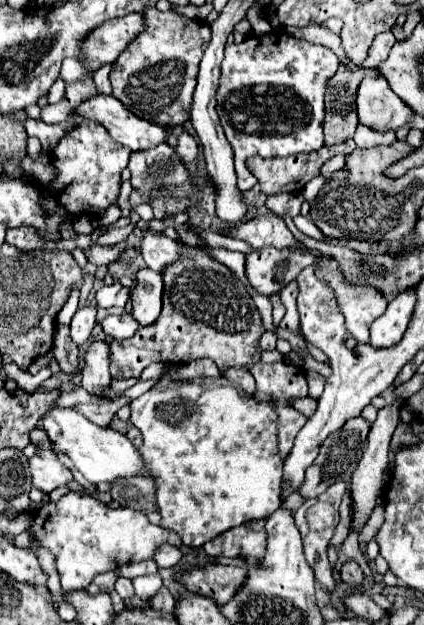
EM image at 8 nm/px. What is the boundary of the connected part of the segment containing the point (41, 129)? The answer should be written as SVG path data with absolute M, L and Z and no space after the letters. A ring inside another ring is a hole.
M75 116L75 120L65 120L61 124L45 124L45 122L39 122L39 120L33 120L33 118L27 118L25 120L25 130L29 136L35 136L39 138L43 150L51 152L55 148L55 144L73 128L77 128L79 124L83 122L81 116Z

